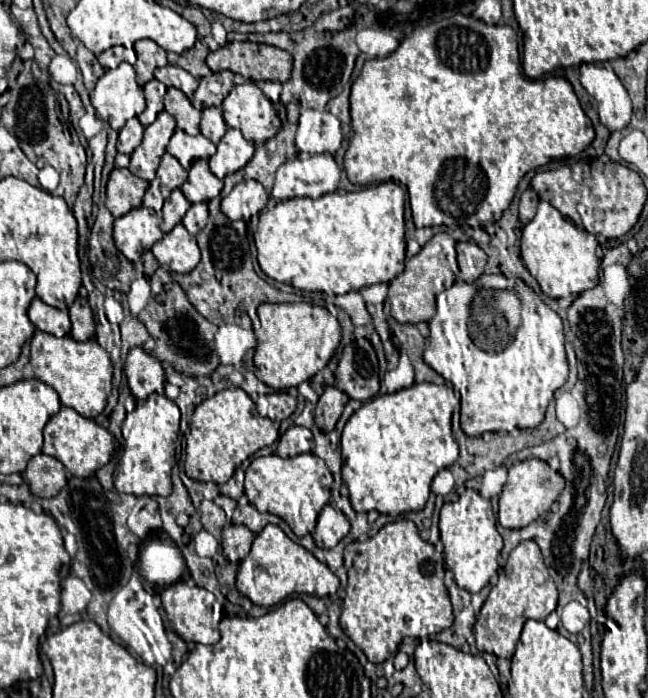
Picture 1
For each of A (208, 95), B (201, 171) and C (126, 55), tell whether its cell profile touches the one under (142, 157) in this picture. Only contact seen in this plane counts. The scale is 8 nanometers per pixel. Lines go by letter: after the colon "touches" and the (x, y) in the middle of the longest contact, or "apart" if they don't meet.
A: apart
B: apart
C: apart

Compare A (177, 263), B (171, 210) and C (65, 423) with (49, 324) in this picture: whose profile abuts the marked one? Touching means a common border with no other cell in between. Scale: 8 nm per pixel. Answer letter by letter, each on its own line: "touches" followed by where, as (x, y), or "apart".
A: apart
B: apart
C: apart

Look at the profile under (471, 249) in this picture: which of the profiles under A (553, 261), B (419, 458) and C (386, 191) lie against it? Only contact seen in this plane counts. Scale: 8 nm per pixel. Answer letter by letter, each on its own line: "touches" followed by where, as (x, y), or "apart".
A: apart
B: apart
C: apart

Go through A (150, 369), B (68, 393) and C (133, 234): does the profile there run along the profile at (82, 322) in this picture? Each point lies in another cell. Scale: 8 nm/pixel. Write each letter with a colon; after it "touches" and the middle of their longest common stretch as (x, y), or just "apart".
A: apart
B: touches (80, 340)
C: apart

